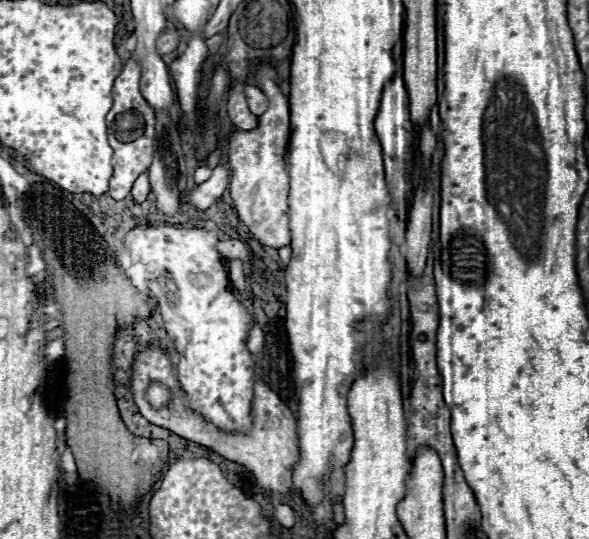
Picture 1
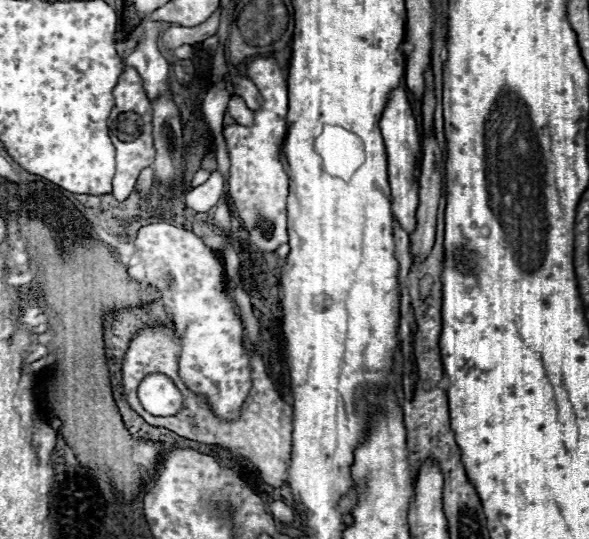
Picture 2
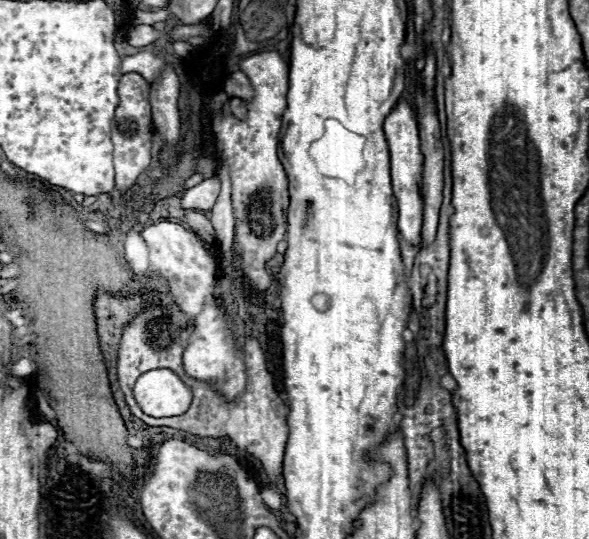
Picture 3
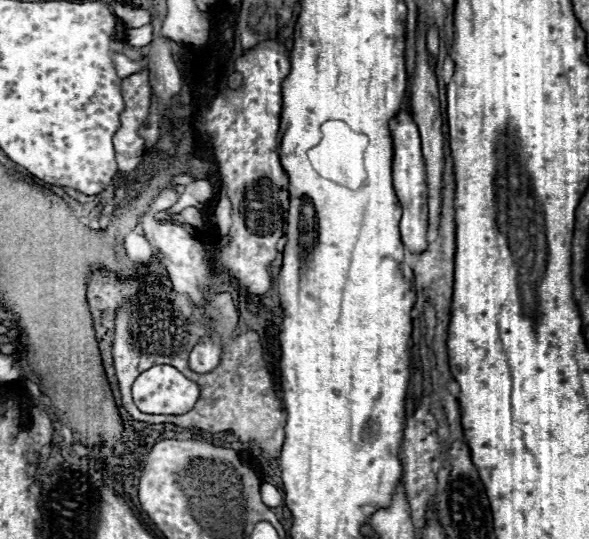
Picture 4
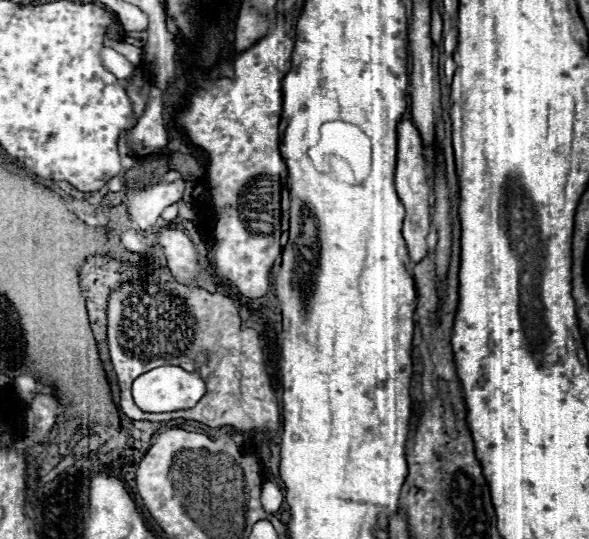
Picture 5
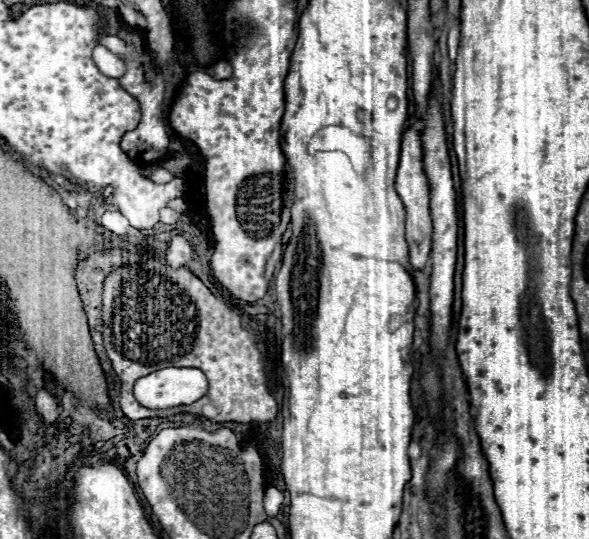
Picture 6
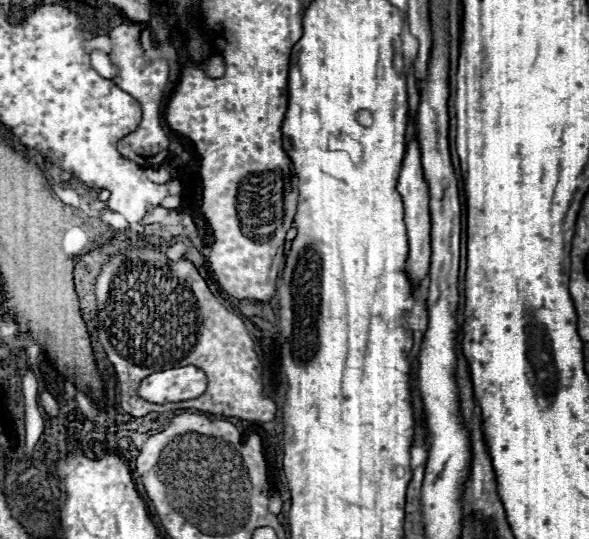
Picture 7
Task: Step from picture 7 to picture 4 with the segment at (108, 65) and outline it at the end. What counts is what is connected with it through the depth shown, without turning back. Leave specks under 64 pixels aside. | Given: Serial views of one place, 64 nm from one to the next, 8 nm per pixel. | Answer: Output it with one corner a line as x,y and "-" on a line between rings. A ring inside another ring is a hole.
146,58
138,60
138,62
134,62
134,60
112,60
112,62
114,62
114,68
116,68
116,72
118,72
120,78
128,78
128,74
140,72
140,70
144,70
146,64
148,64

